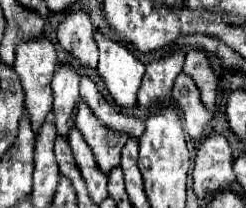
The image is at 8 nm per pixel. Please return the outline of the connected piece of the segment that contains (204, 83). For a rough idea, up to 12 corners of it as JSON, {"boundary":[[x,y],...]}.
{"boundary":[[189,49],[183,69],[199,85],[203,103],[215,107],[217,77],[207,53]]}

